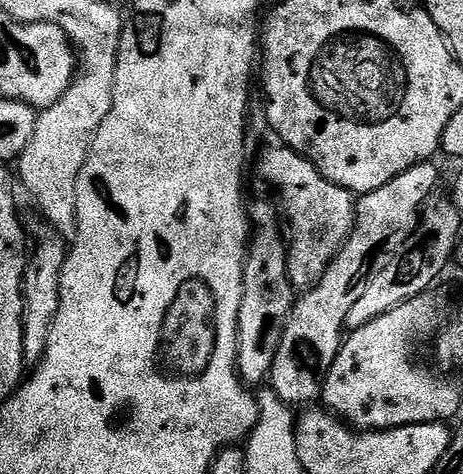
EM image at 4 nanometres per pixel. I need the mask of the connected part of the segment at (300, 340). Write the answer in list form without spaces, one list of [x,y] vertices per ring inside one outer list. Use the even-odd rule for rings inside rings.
[[[422,163],[403,171],[403,175],[395,175],[391,183],[383,183],[383,187],[364,194],[356,202],[353,230],[345,244],[338,249],[316,285],[294,300],[293,309],[285,320],[279,351],[267,378],[283,404],[309,407],[320,398],[325,376],[341,350],[345,320],[351,306],[359,300],[359,295],[363,295],[363,287],[367,287],[371,278],[388,265],[389,258],[413,234],[426,208],[425,200],[436,189],[436,167],[433,163]]]

